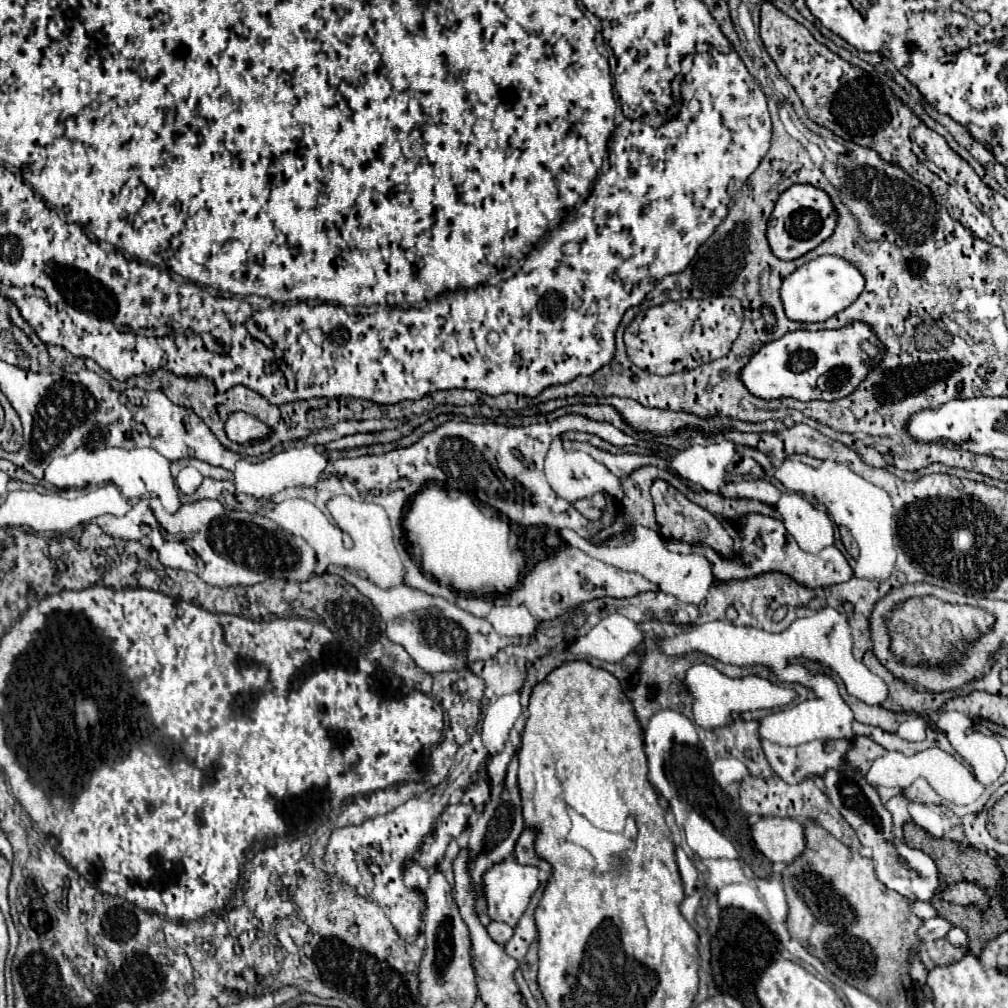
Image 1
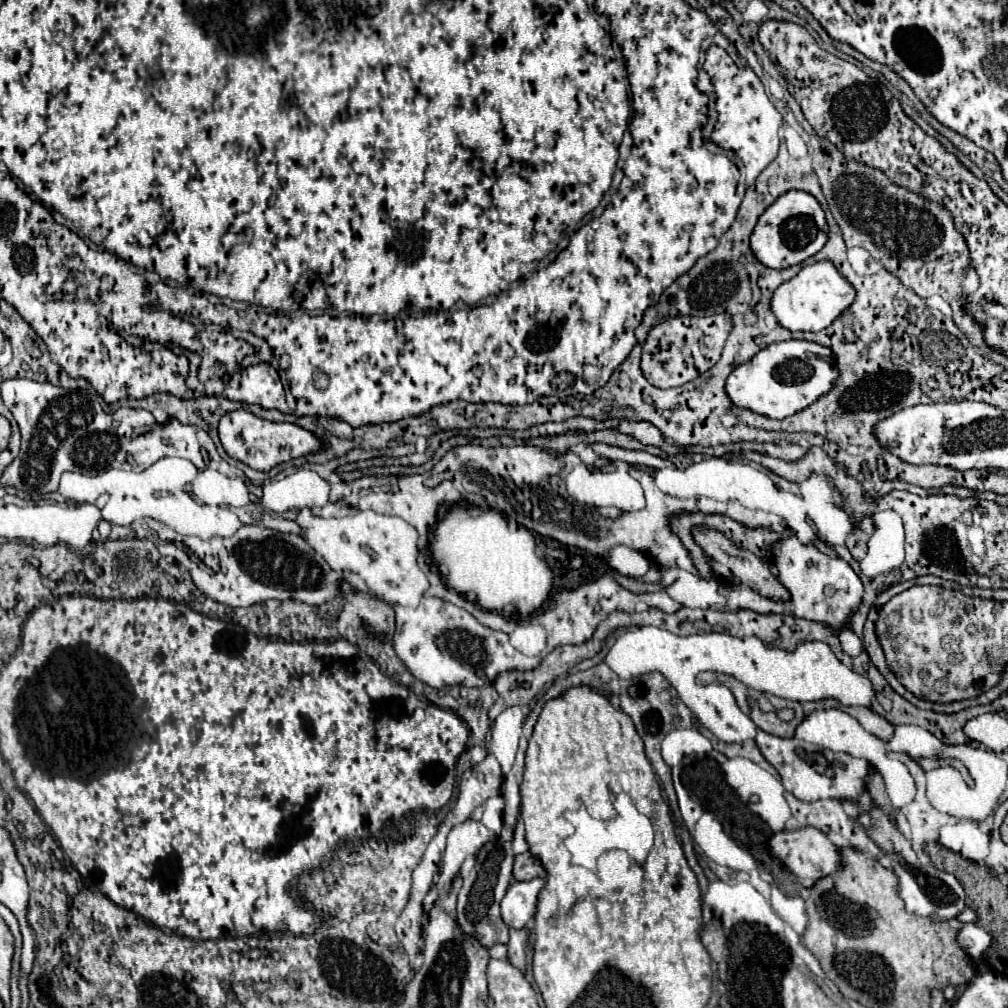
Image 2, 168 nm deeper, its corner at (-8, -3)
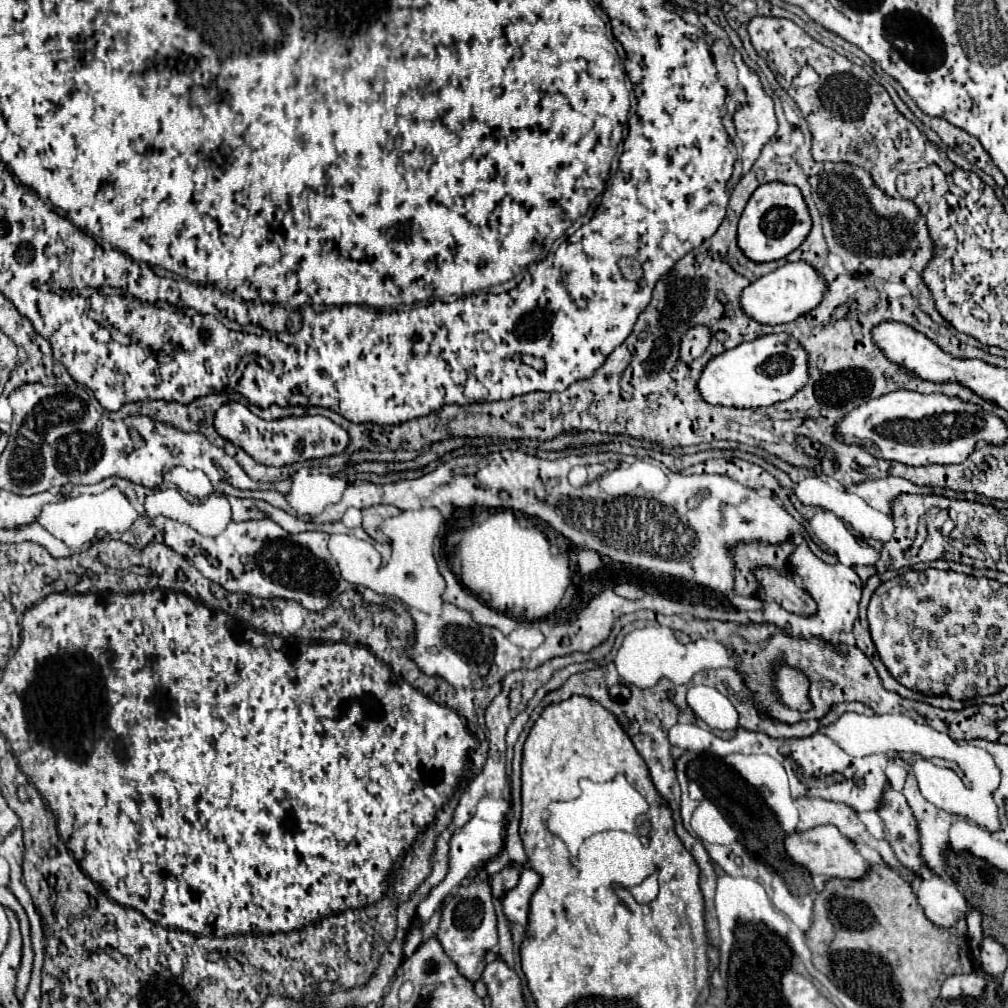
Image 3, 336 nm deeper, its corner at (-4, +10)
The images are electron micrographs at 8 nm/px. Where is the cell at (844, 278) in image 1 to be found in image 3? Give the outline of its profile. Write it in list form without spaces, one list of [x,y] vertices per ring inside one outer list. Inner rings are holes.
[[[796,261],[796,263],[786,263],[784,267],[750,283],[742,291],[740,303],[744,313],[748,313],[752,319],[768,325],[778,325],[778,323],[794,321],[796,317],[802,317],[804,313],[810,313],[812,309],[816,309],[824,299],[826,289],[828,285],[818,269],[814,269],[806,261]]]

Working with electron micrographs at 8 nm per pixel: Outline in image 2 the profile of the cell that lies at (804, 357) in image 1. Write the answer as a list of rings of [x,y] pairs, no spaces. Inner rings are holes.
[[[788,340],[774,342],[762,348],[748,362],[736,366],[726,378],[724,390],[734,406],[752,410],[766,418],[782,420],[816,402],[820,394],[826,394],[832,388],[834,380],[836,366],[828,348],[806,340]]]

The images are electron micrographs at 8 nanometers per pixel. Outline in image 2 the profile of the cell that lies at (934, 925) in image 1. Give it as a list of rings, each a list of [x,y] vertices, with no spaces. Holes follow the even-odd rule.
[[[964,924],[960,934],[958,934],[958,942],[970,954],[970,958],[978,960],[978,958],[986,956],[988,948],[992,944],[992,936],[988,932],[984,932],[982,928],[978,928],[978,926]]]

